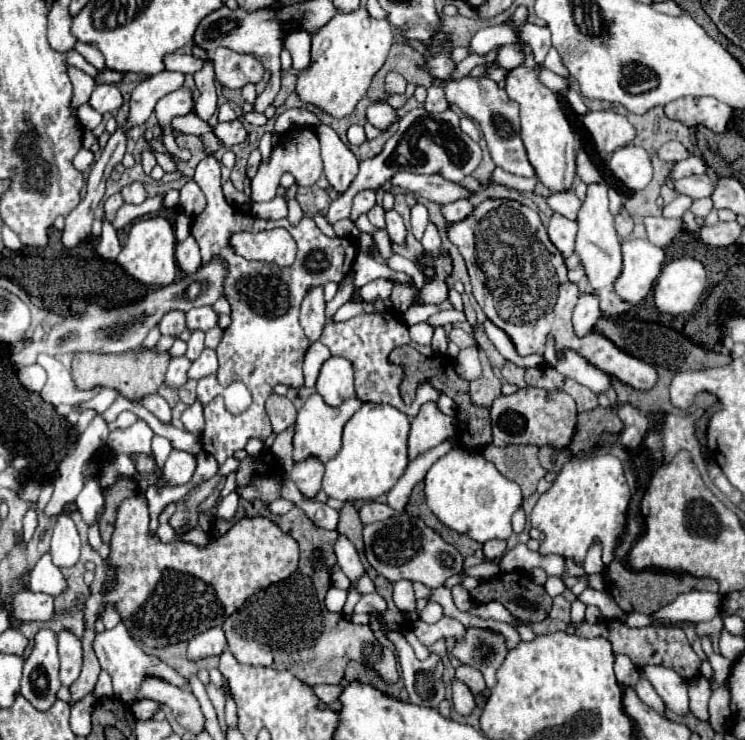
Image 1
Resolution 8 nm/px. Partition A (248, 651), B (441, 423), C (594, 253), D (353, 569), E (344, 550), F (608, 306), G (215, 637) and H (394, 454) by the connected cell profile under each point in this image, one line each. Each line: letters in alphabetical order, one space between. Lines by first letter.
A
B
C F
D E
G
H

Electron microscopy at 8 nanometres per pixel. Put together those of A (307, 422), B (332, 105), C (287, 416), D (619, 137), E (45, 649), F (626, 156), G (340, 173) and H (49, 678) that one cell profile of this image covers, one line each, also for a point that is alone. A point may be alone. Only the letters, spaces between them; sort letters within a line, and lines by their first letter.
A
B
C
D
E H
F
G

